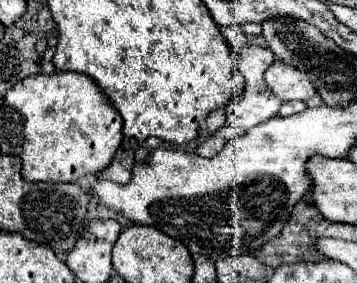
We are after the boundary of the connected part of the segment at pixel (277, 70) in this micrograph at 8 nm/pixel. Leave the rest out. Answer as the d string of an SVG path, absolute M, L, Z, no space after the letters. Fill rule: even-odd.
M278 61L268 67L264 79L268 89L282 101L308 101L316 93L314 85L310 83L310 79L306 79L306 75L302 75L302 71Z

